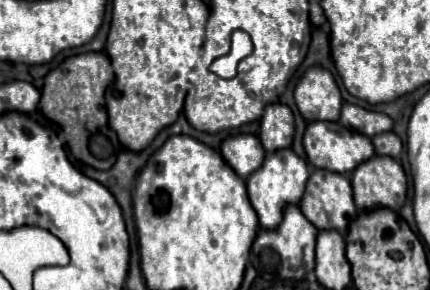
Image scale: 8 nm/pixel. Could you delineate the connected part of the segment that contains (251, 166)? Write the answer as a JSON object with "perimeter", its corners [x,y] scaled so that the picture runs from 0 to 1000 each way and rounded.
{"perimeter":[[[553,462],[540,476],[526,476],[512,510],[516,545],[558,600],[558,614],[577,614],[591,586],[600,586],[614,559],[614,510],[605,503],[605,483],[586,462]]]}

